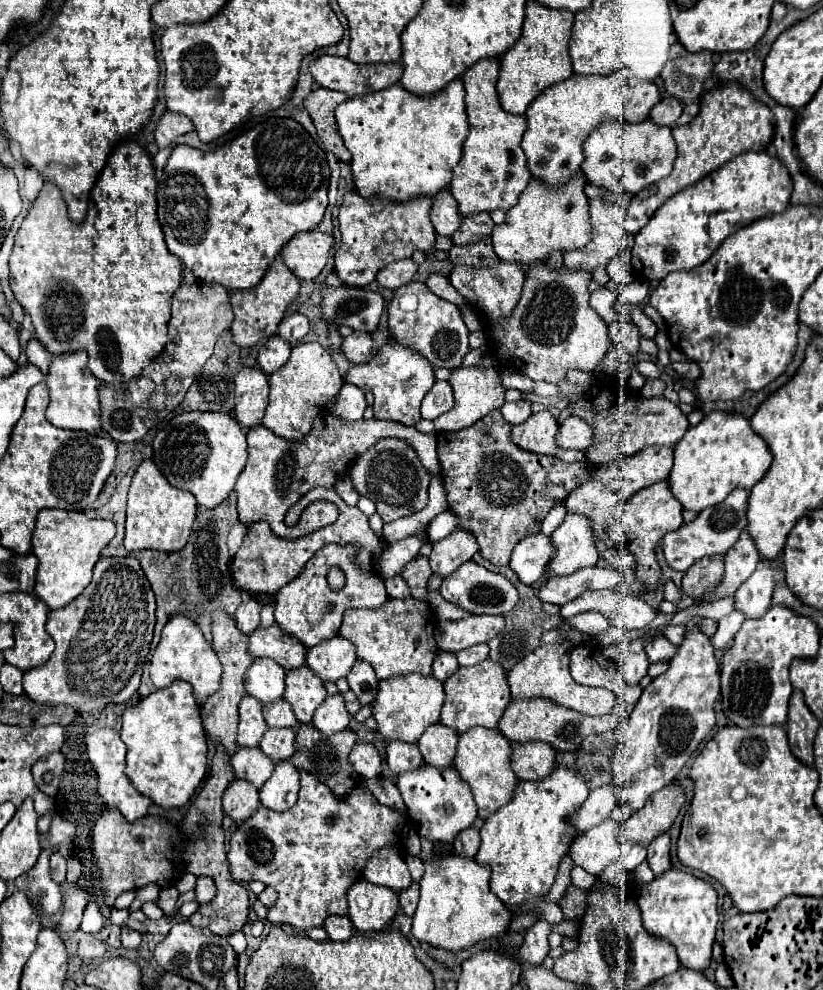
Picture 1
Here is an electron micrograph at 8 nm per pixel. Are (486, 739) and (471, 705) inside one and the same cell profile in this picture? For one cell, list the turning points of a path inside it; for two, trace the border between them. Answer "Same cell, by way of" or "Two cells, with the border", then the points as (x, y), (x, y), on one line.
Two cells, with the border (458, 735), (464, 734), (465, 732), (467, 732), (467, 730), (476, 727), (498, 729)

